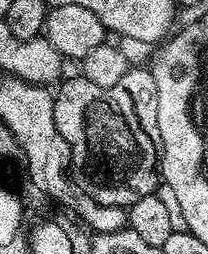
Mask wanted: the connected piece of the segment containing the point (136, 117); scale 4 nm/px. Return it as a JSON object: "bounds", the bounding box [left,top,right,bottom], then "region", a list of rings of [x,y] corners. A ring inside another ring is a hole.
{"bounds":[54,68,160,208],"region":[[[131,68],[127,70],[124,76],[120,76],[120,84],[112,84],[112,88],[100,88],[100,84],[92,84],[92,80],[81,76],[68,78],[57,87],[59,90],[56,90],[54,94],[54,115],[56,116],[56,128],[60,128],[60,136],[64,136],[64,140],[68,140],[72,174],[79,188],[88,192],[88,196],[92,196],[92,200],[96,200],[100,204],[123,208],[129,208],[132,204],[136,204],[136,200],[155,193],[160,183],[160,147],[156,128],[156,80],[152,80],[149,69]]]}

